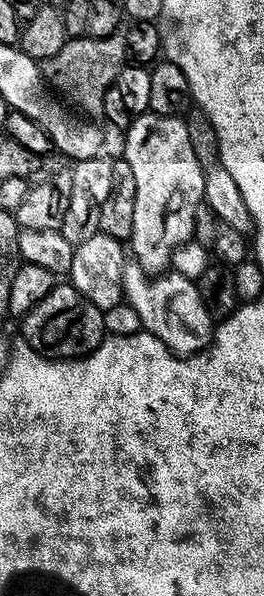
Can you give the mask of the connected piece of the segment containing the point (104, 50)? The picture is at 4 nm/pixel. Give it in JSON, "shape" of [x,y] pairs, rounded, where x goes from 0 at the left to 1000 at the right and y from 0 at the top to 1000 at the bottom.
{"shape":[[[455,55],[394,65],[311,64],[273,64],[216,96],[170,106],[170,133],[212,154],[223,151],[242,159],[235,164],[258,174],[288,173],[330,191],[318,195],[360,196],[345,193],[375,193],[402,183],[405,158],[417,153],[424,158],[447,141],[451,124],[485,104],[481,62]]]}

